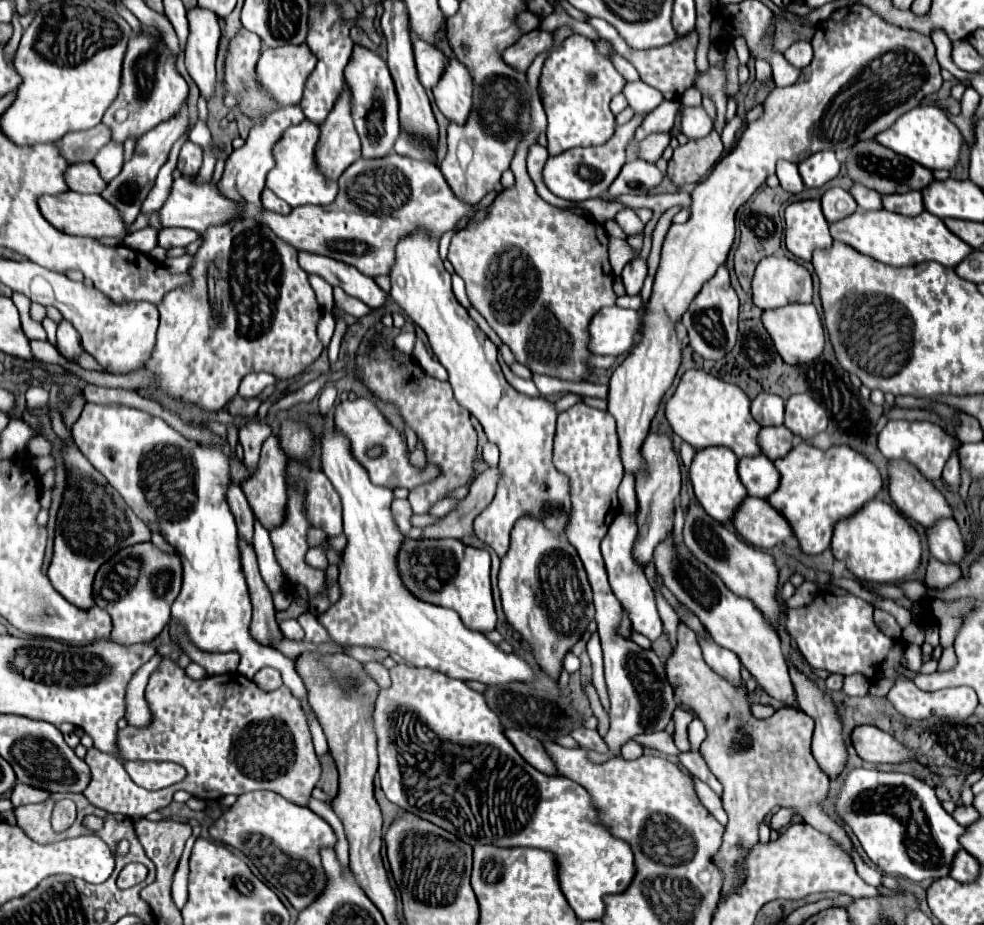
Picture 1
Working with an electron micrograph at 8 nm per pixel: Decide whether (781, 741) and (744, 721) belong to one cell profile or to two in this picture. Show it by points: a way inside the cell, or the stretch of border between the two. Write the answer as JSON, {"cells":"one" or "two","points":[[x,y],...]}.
{"cells":"one","points":[[761,738]]}

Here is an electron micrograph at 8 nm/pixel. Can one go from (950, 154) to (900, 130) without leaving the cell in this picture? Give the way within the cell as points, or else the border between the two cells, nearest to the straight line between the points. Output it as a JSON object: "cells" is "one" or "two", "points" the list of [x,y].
{"cells":"one","points":[[918,127]]}

